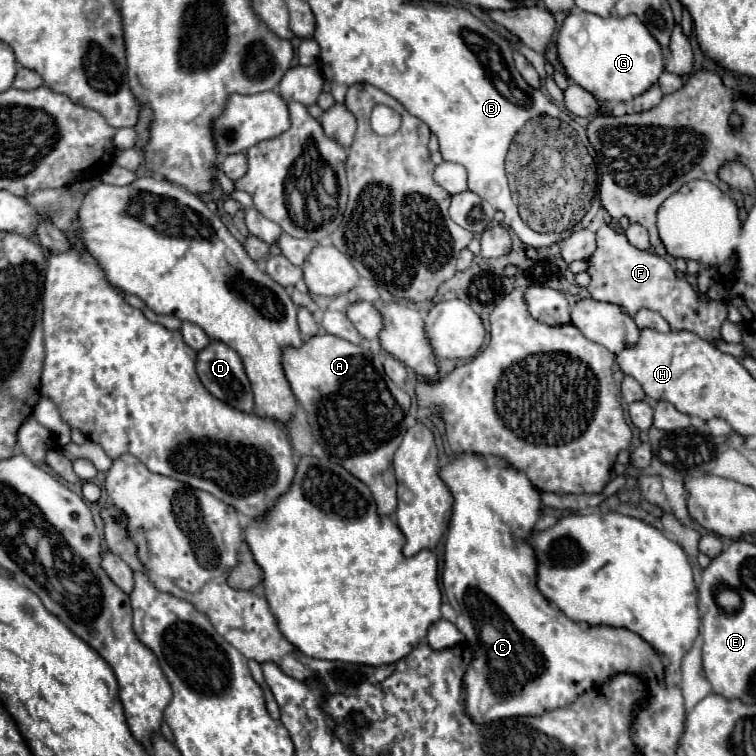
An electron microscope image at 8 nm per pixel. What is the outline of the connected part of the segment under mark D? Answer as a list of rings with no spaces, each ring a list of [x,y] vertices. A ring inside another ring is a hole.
[[[213,341],[209,347],[205,347],[203,351],[197,353],[197,375],[201,379],[201,383],[205,385],[205,389],[217,397],[219,401],[243,411],[243,413],[251,413],[253,411],[253,393],[251,393],[251,385],[249,379],[245,375],[241,357],[227,347],[221,341]]]

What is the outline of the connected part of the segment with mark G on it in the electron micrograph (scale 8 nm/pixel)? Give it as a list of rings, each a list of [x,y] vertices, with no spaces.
[[[571,11],[557,37],[557,53],[567,77],[599,101],[631,101],[655,85],[665,71],[661,45],[635,15],[603,19],[587,11]]]

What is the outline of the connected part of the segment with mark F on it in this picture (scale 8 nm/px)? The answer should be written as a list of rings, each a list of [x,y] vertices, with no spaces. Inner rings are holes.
[[[603,225],[597,231],[597,251],[591,255],[589,263],[591,267],[587,273],[591,275],[591,283],[587,291],[595,301],[619,305],[629,317],[635,317],[639,309],[651,309],[663,315],[673,331],[691,331],[705,341],[719,339],[721,323],[727,319],[725,301],[701,303],[693,287],[679,279],[675,269],[663,257],[651,251],[635,249],[627,237],[613,227]]]

